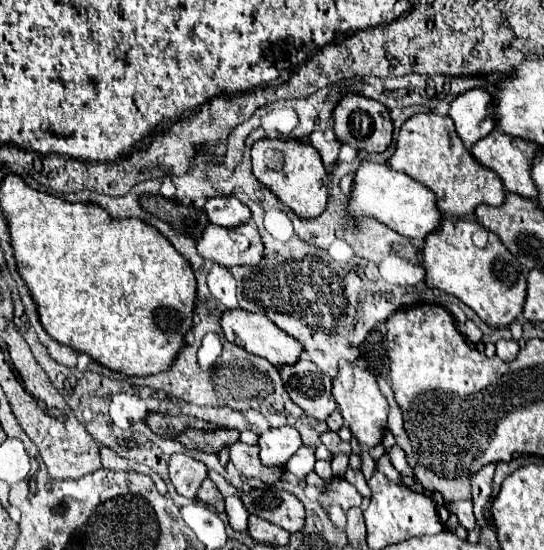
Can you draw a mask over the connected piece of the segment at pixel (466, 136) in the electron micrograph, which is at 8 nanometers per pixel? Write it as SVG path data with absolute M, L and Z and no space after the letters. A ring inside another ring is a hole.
M484 88L464 92L450 104L448 116L454 120L456 132L466 148L472 148L480 138L488 136L488 132L496 128L496 120L490 112L492 106L494 98Z

